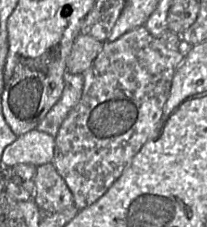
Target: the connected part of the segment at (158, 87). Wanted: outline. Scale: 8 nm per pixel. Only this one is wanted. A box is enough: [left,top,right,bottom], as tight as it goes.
[52,25,187,210]

